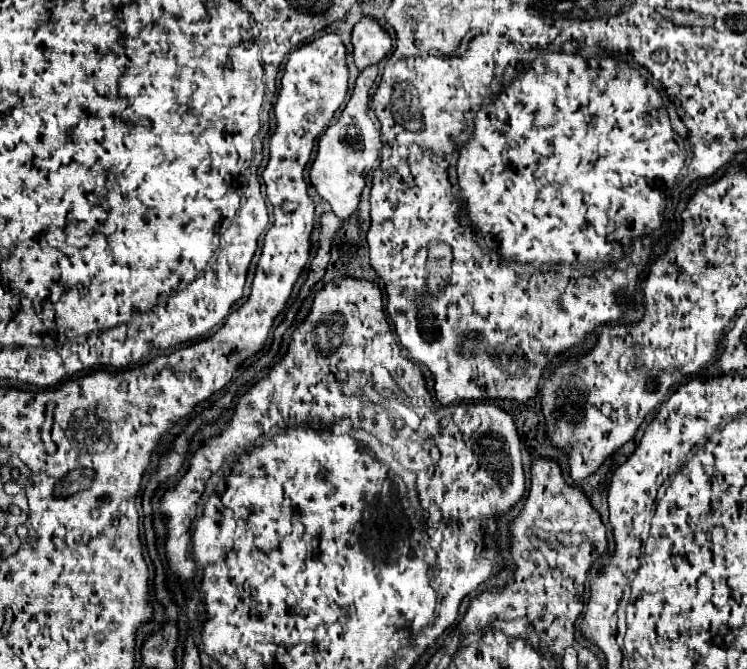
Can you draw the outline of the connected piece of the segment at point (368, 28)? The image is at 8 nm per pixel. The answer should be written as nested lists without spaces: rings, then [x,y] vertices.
[[[362,16],[362,20],[354,26],[352,44],[354,60],[360,70],[364,70],[370,64],[378,64],[392,48],[388,30],[382,28],[378,20],[372,16]]]

